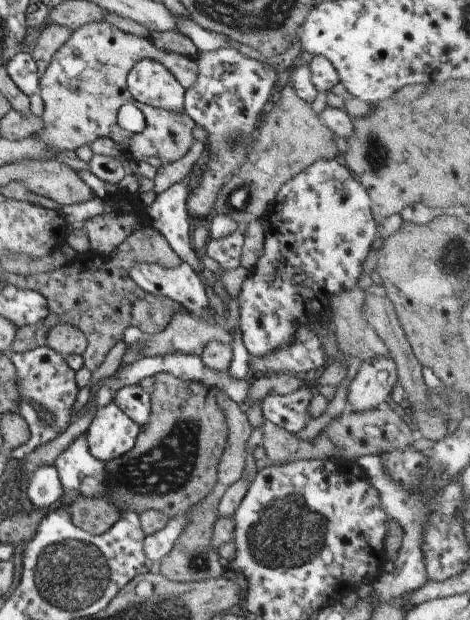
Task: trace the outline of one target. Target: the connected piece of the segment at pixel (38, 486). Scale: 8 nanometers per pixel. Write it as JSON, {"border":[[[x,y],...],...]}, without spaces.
{"border":[[[55,465],[40,467],[26,483],[29,502],[38,508],[56,506],[63,498],[63,486]]]}

